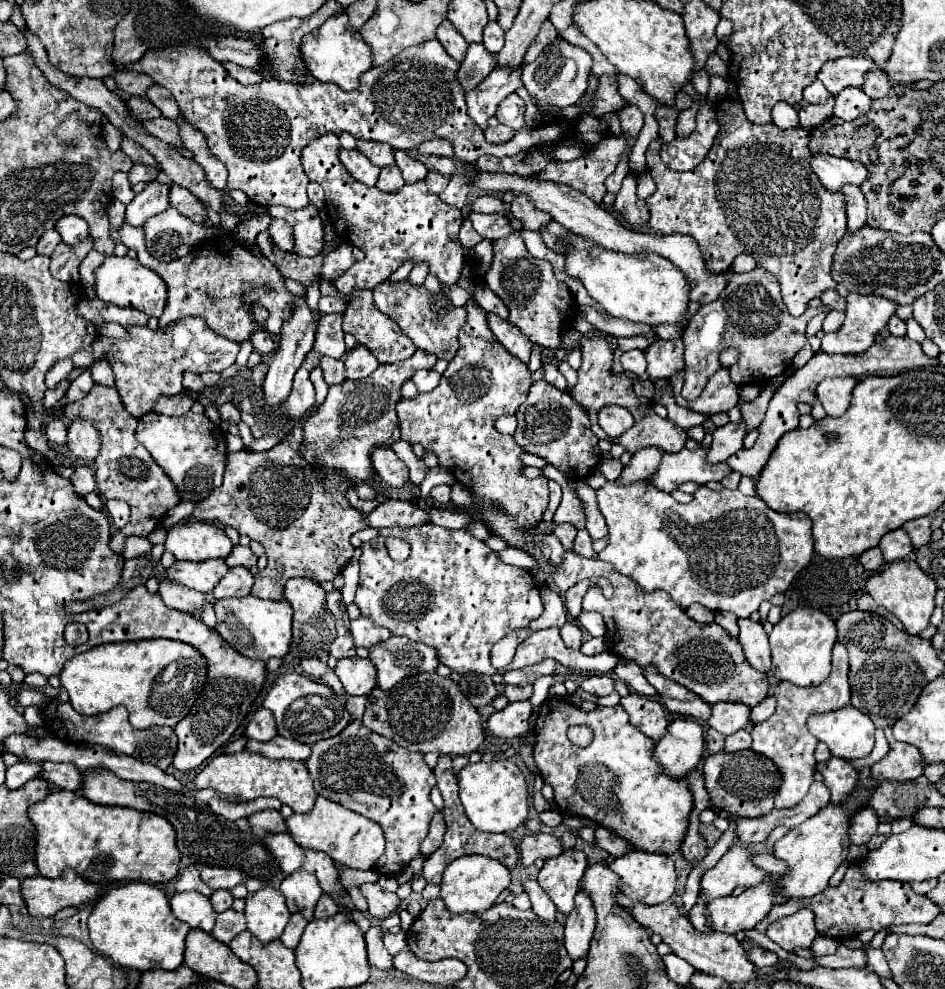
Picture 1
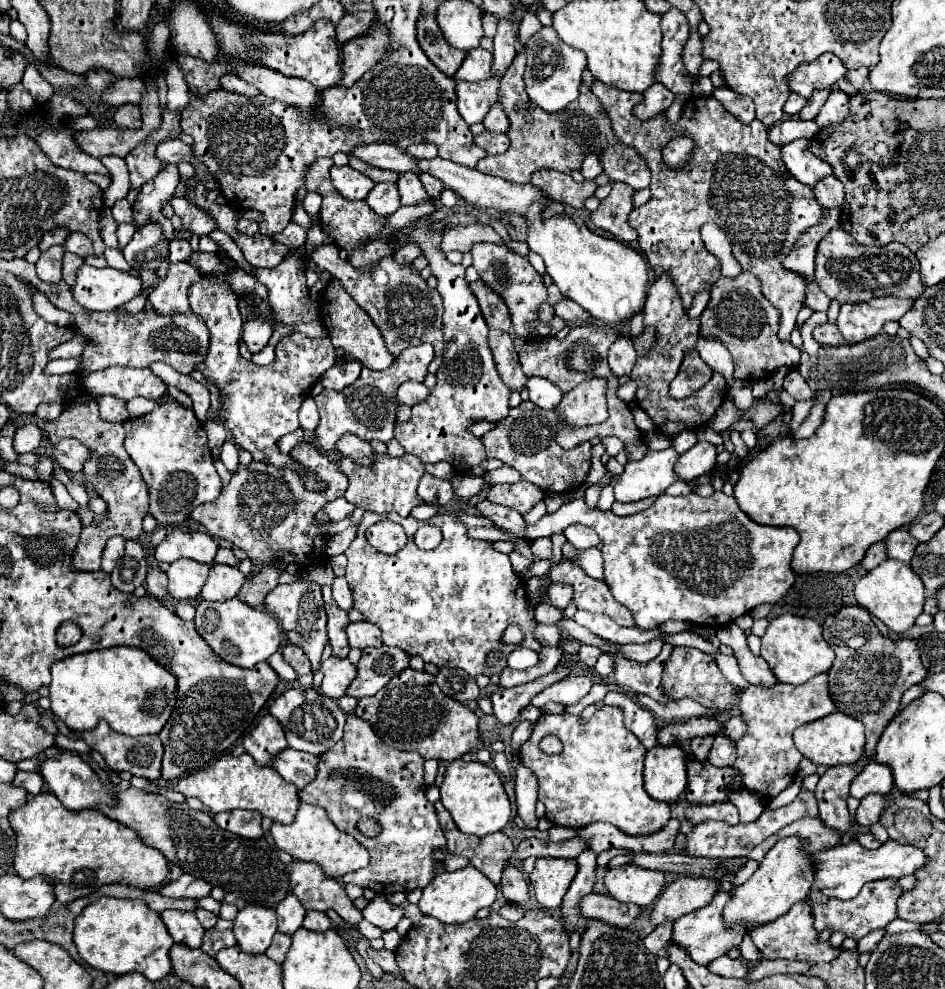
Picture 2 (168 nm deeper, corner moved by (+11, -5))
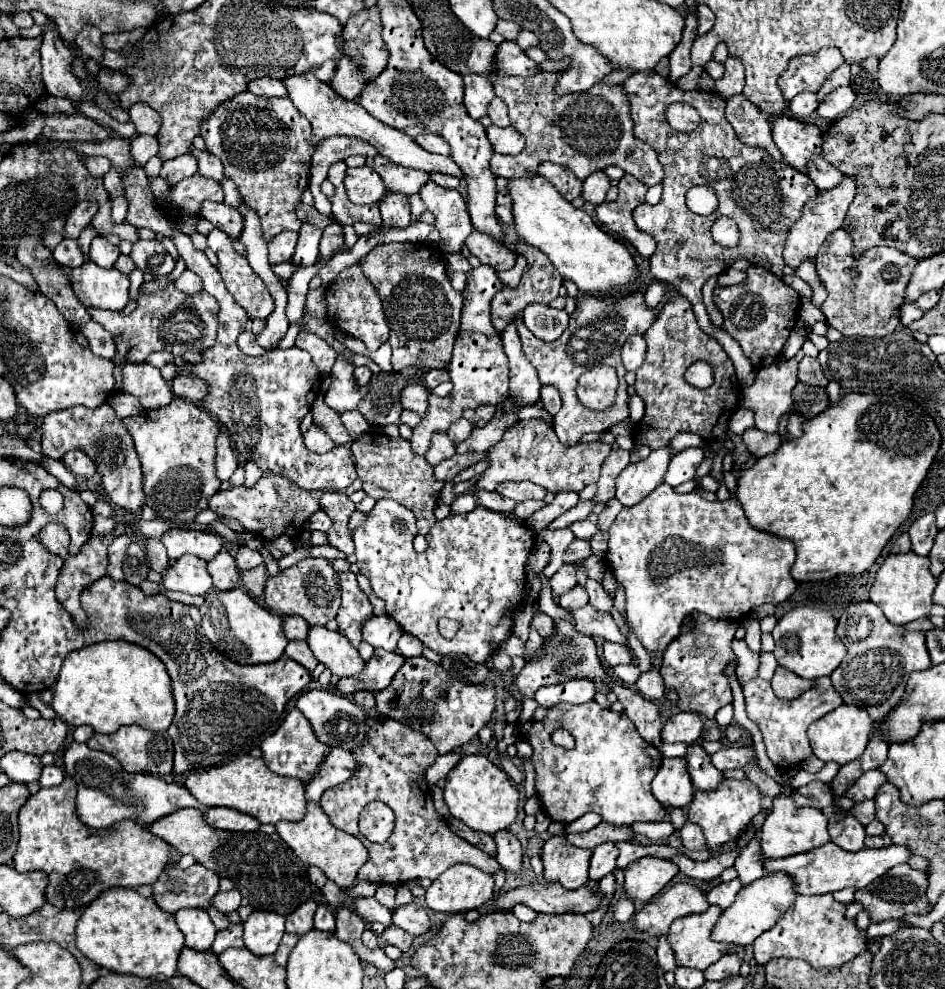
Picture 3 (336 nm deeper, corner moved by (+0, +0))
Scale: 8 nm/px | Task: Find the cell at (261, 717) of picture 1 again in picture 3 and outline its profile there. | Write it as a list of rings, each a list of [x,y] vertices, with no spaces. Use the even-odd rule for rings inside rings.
[[[293,709],[291,713],[287,713],[281,727],[261,743],[261,751],[263,751],[263,761],[273,773],[295,777],[295,779],[301,779],[303,783],[309,783],[317,773],[317,767],[325,761],[327,753],[331,751],[331,745],[321,743],[315,737],[315,731],[311,729],[311,723],[305,719],[305,715]]]

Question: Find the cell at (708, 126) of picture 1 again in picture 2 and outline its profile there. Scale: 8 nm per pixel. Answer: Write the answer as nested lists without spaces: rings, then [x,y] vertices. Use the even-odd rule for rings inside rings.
[[[690,136],[672,138],[672,142],[662,150],[662,160],[668,168],[682,168],[694,150],[694,140]]]

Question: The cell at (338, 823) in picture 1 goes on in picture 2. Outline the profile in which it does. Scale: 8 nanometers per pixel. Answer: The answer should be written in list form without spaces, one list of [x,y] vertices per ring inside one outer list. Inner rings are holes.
[[[302,802],[292,824],[278,824],[278,822],[274,822],[270,832],[272,832],[272,836],[276,840],[276,846],[280,850],[288,852],[292,858],[320,864],[324,868],[324,872],[328,876],[334,876],[334,878],[344,876],[344,874],[354,872],[354,870],[360,870],[360,868],[368,866],[368,862],[370,862],[368,850],[358,840],[354,840],[350,834],[340,830],[326,816],[324,808],[320,808],[320,806],[312,806],[312,804],[304,804]]]

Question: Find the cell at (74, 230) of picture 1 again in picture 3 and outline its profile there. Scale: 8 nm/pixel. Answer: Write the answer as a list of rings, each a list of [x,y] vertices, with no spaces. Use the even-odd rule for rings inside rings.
[[[95,237],[93,243],[91,243],[91,251],[89,251],[89,257],[93,263],[97,263],[99,267],[113,267],[117,257],[121,255],[119,247],[117,245],[111,245],[105,237]]]

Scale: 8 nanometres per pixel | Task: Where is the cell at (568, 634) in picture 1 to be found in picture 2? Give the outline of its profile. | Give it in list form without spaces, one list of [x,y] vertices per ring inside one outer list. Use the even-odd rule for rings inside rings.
[[[538,624],[536,626],[536,640],[540,640],[542,646],[560,646],[560,642],[562,642],[560,628],[556,624],[554,626]]]

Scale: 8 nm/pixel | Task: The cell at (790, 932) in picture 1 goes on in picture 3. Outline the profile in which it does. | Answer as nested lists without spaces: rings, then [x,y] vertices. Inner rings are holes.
[[[831,893],[817,897],[797,895],[795,903],[783,913],[783,917],[759,939],[755,939],[753,955],[757,963],[765,965],[775,957],[787,957],[787,959],[803,959],[815,969],[821,969],[821,967],[841,967],[843,963],[851,961],[859,953],[867,951],[869,939],[865,931],[857,929],[855,919],[845,917],[845,909],[847,907],[843,903],[837,903]]]

